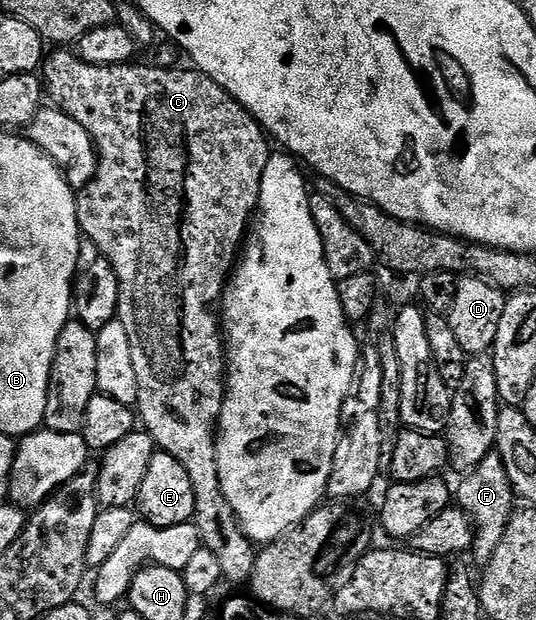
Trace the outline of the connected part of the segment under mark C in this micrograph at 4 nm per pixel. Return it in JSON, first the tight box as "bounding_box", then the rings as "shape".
{"bounding_box":[41,49,269,587],"shape":[[[55,49],[46,56],[45,66],[41,71],[41,79],[45,84],[45,95],[54,106],[66,115],[71,115],[77,125],[85,128],[91,140],[95,142],[95,152],[99,154],[99,172],[95,180],[84,191],[78,192],[75,200],[79,230],[93,245],[97,245],[100,256],[113,265],[119,282],[119,313],[117,321],[125,325],[125,333],[129,333],[129,349],[133,349],[133,373],[137,373],[137,389],[139,402],[137,415],[141,420],[144,432],[151,435],[156,448],[169,457],[177,457],[181,465],[185,465],[185,473],[189,473],[189,481],[193,481],[193,497],[195,498],[194,524],[198,527],[200,541],[206,554],[217,557],[217,565],[221,569],[223,579],[239,587],[250,584],[253,565],[257,554],[256,544],[248,539],[243,526],[239,524],[237,513],[233,513],[233,505],[225,501],[225,493],[221,493],[221,477],[217,473],[215,460],[215,444],[217,442],[217,424],[223,408],[223,392],[225,390],[225,339],[221,334],[221,319],[211,312],[211,306],[218,304],[223,298],[223,289],[237,263],[241,244],[249,231],[249,224],[256,214],[259,205],[259,190],[261,177],[265,173],[265,165],[269,154],[268,136],[259,122],[236,101],[217,81],[204,75],[202,71],[188,69],[167,70],[165,68],[146,65],[138,67],[135,61],[130,63],[115,63],[112,67],[102,67],[96,63],[87,63],[79,58],[71,49]]]}

